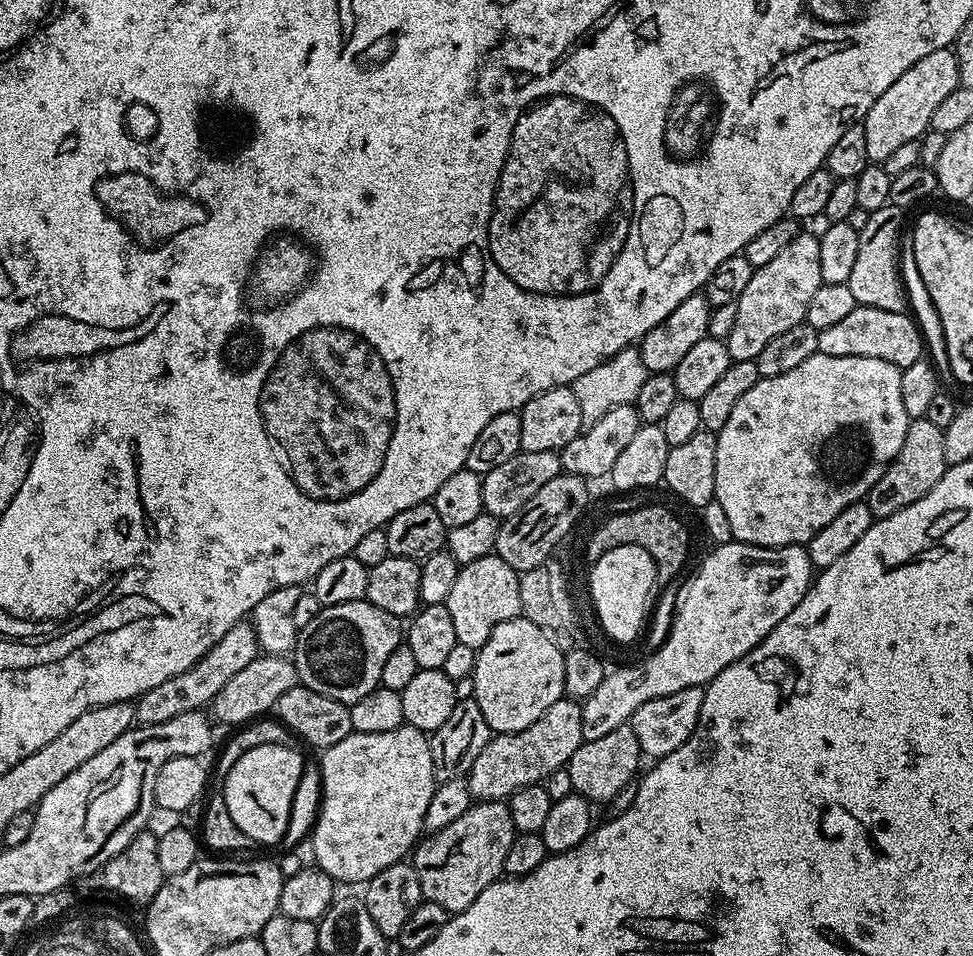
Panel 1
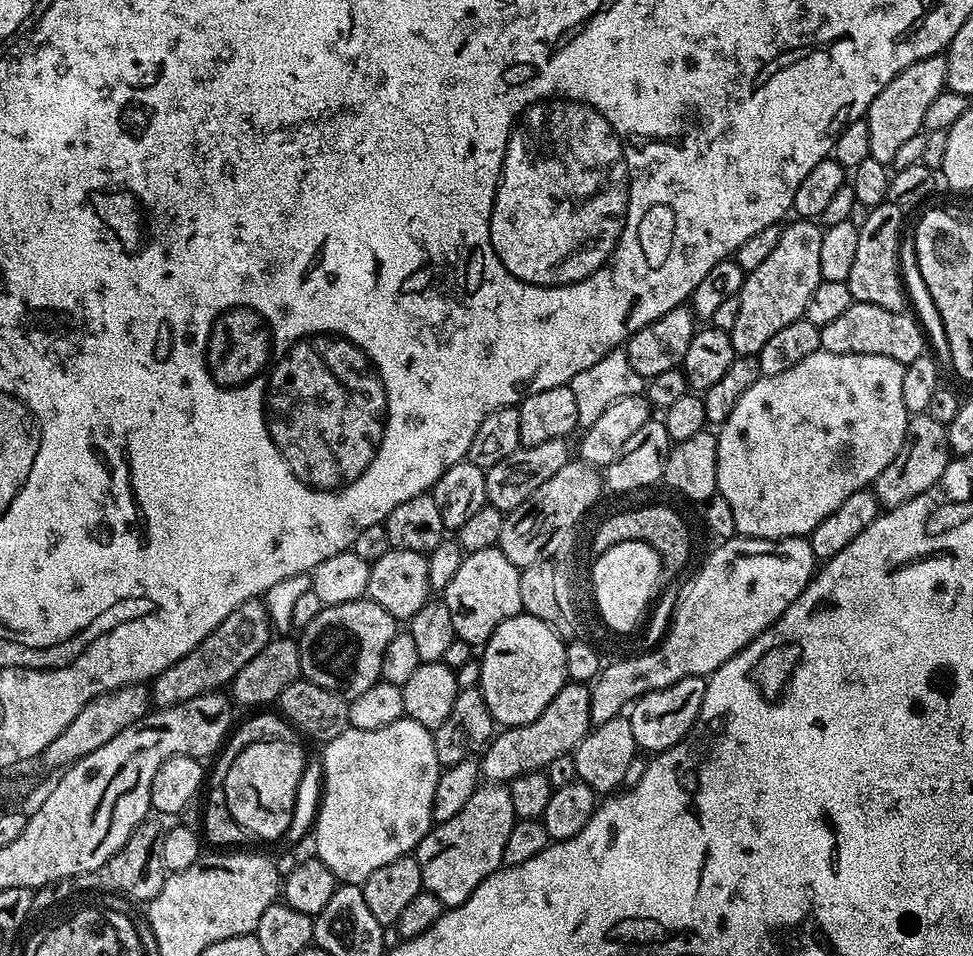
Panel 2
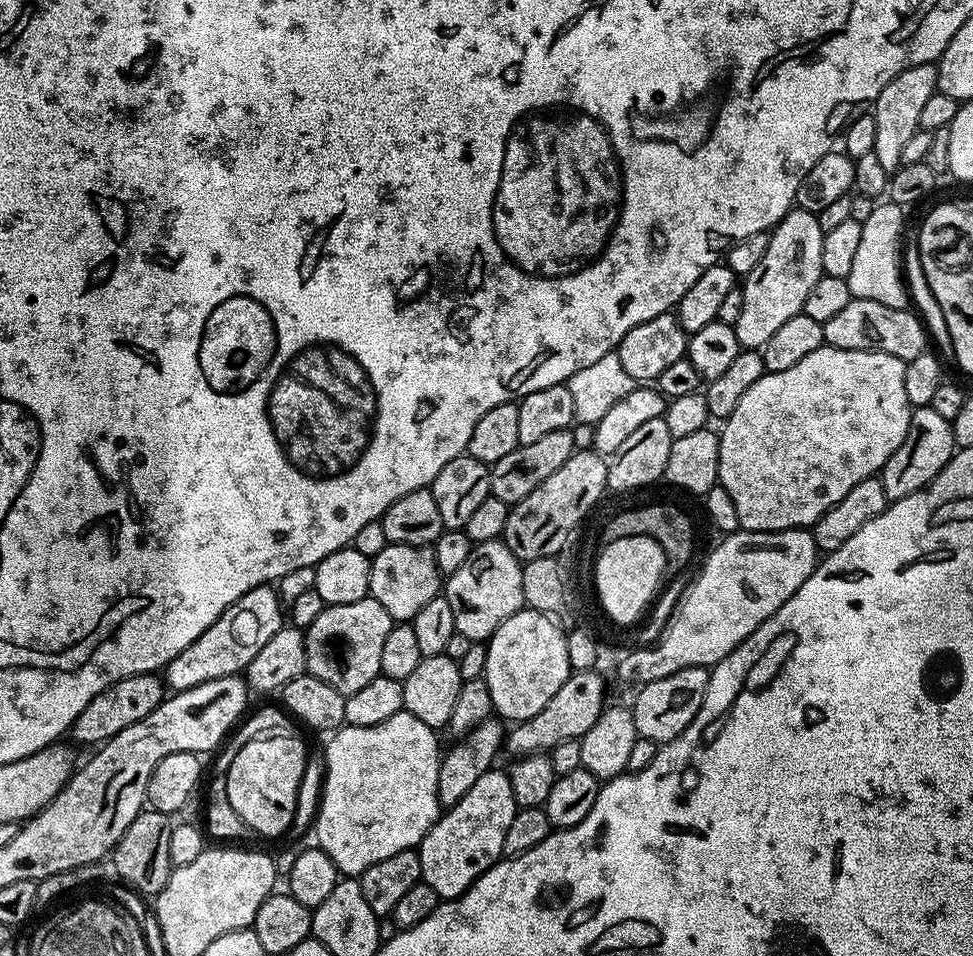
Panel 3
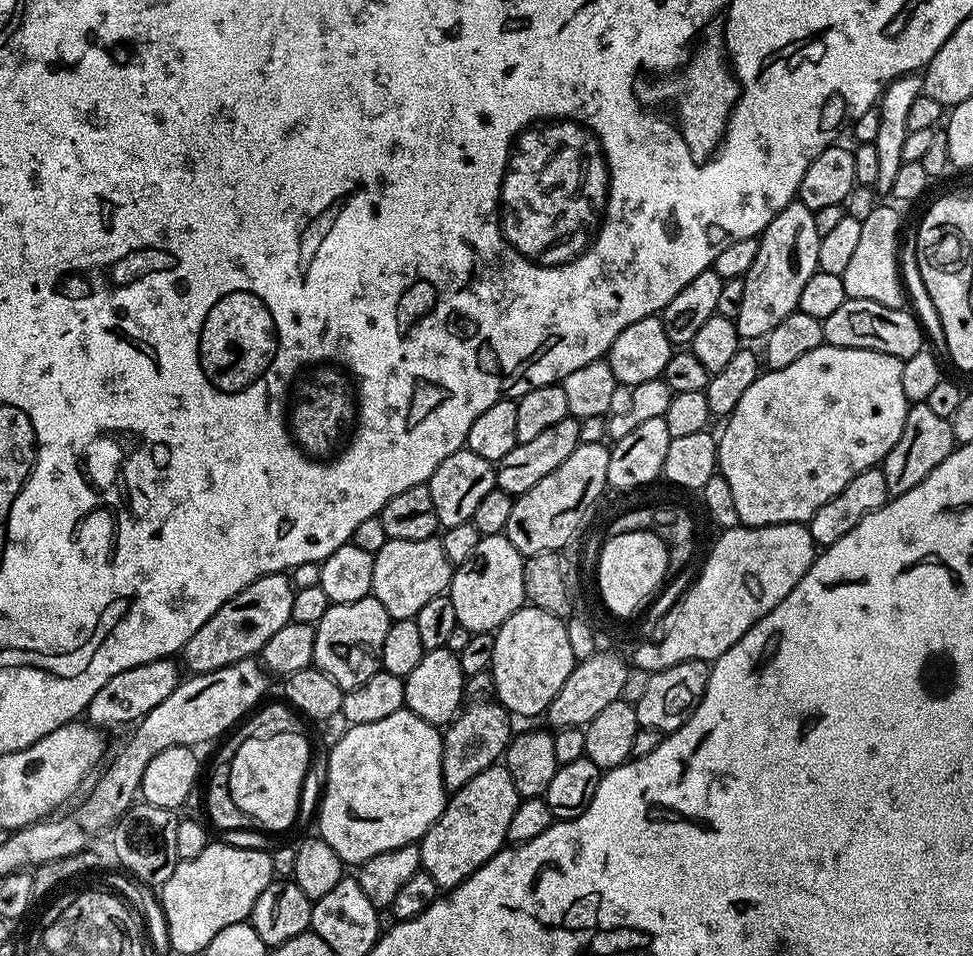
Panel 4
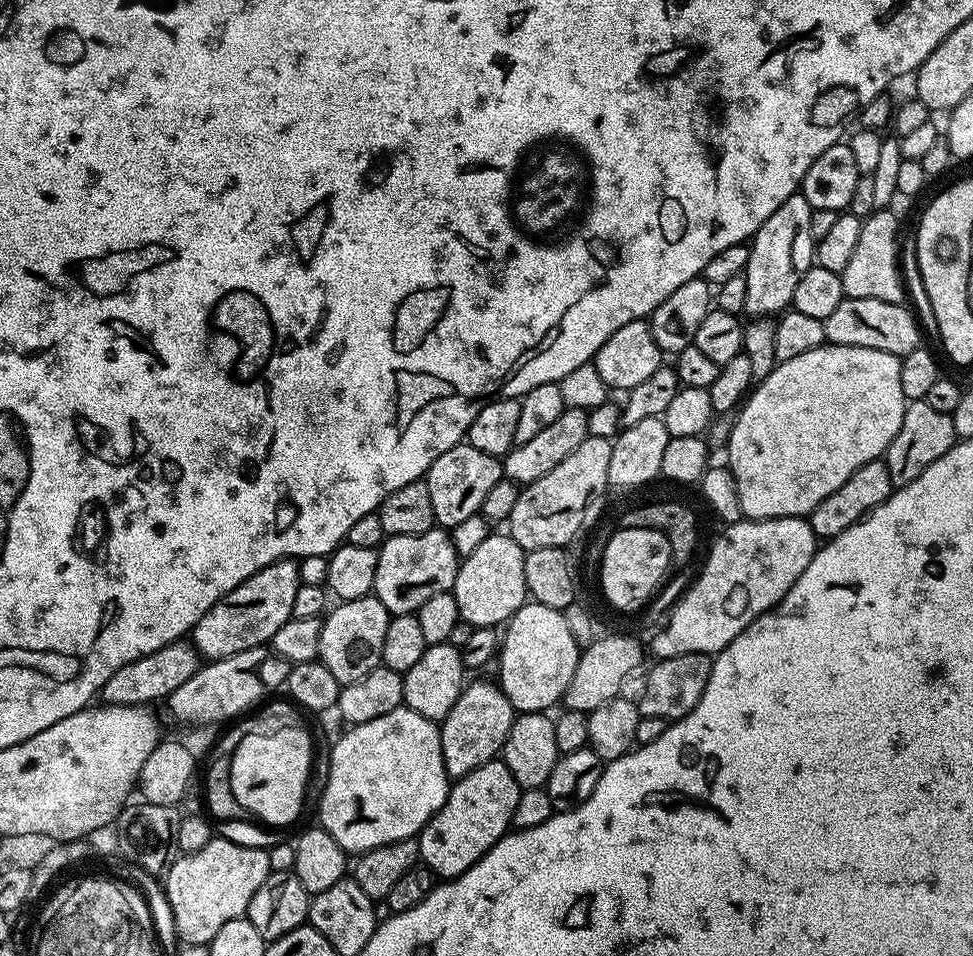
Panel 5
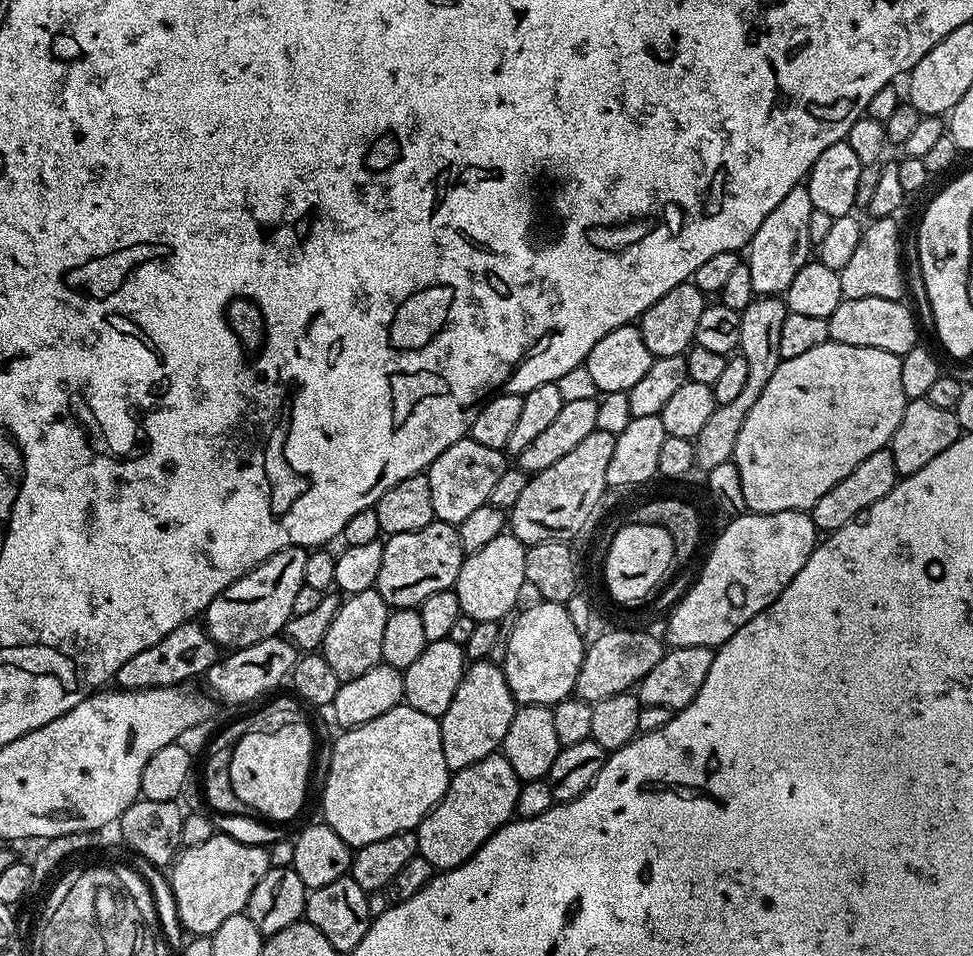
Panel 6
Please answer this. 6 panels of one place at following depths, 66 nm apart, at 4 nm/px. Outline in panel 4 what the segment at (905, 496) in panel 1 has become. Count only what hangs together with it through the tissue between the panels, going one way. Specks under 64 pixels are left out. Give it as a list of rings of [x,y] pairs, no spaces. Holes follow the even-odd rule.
[[[927,402],[913,403],[906,414],[898,442],[894,442],[890,454],[886,454],[882,462],[889,497],[901,496],[906,494],[906,490],[914,490],[914,486],[918,486],[918,482],[922,482],[922,478],[926,478],[926,474],[930,474],[930,470],[934,470],[938,462],[946,459],[955,447],[957,443],[952,433],[951,420],[934,414]]]

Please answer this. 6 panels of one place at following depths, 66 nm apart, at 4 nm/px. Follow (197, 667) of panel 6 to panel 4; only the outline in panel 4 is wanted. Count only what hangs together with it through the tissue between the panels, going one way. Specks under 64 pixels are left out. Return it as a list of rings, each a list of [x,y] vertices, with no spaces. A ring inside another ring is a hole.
[[[172,658],[122,670],[122,674],[114,674],[114,678],[110,678],[110,682],[106,682],[106,686],[102,686],[102,690],[98,690],[94,698],[90,698],[86,709],[87,723],[101,730],[116,728],[119,724],[135,725],[146,714],[150,714],[154,706],[166,702],[166,698],[170,698],[170,694],[174,694],[174,690],[180,685],[181,679],[181,665]]]

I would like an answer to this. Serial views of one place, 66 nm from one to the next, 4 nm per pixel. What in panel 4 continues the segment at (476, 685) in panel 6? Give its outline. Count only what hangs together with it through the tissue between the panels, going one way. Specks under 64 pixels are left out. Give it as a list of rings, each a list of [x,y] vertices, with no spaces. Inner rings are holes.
[[[483,698],[469,703],[443,729],[442,782],[449,793],[457,792],[459,788],[466,786],[466,782],[470,782],[470,778],[474,778],[474,774],[482,774],[482,770],[503,757],[504,751],[508,749],[508,742],[514,735],[511,719],[513,717],[503,704],[492,698]]]

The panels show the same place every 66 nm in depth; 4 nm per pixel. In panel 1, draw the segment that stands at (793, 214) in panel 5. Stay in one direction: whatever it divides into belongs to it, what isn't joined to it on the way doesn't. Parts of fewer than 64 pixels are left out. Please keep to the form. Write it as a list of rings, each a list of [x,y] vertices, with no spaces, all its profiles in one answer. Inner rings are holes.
[[[801,231],[770,262],[753,271],[750,282],[746,282],[746,290],[742,290],[735,302],[738,318],[734,318],[734,330],[730,330],[726,341],[732,361],[755,360],[778,334],[790,330],[790,326],[805,323],[810,297],[824,283],[822,265],[818,263],[819,245],[819,235]]]

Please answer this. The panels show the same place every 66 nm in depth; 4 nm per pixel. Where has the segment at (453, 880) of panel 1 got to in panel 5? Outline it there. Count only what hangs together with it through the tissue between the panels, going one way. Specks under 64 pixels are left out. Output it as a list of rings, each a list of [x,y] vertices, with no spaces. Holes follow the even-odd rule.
[[[500,758],[486,762],[470,770],[470,774],[459,777],[449,787],[444,805],[425,822],[423,830],[418,833],[423,867],[430,869],[436,878],[461,876],[466,870],[470,870],[470,866],[474,866],[474,862],[478,862],[478,858],[482,858],[482,854],[486,854],[486,850],[490,850],[490,846],[499,842],[512,828],[514,806],[518,806],[521,791],[518,782],[514,782],[514,774],[510,774]]]

